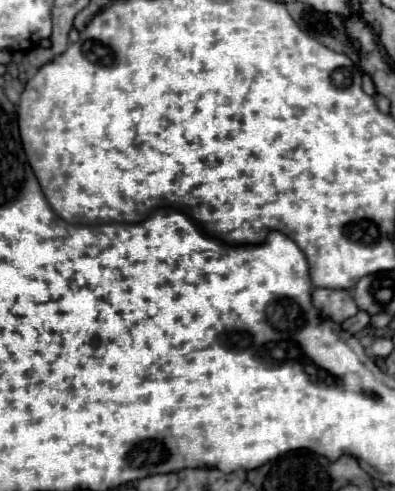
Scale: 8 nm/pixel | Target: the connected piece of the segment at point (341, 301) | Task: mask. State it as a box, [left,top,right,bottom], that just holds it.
[312,288,358,322]

